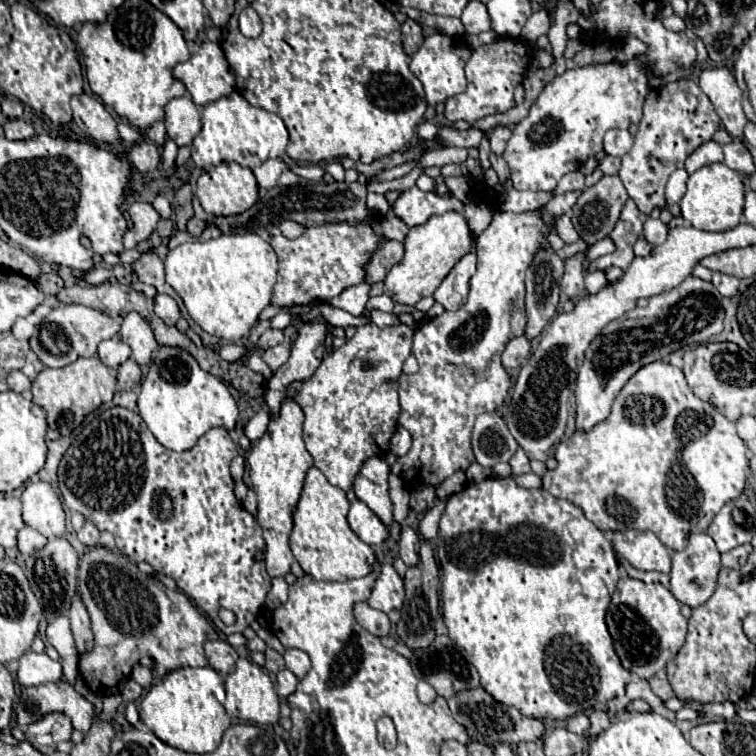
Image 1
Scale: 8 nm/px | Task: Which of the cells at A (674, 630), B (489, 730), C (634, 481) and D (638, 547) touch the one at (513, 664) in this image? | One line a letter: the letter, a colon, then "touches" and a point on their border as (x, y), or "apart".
A: touches (609, 631)
B: touches (510, 705)
C: touches (578, 506)
D: touches (612, 545)

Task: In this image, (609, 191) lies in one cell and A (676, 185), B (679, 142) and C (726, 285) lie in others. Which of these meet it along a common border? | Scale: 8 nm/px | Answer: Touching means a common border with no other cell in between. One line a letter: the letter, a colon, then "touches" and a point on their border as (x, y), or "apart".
A: apart
B: touches (623, 186)
C: apart

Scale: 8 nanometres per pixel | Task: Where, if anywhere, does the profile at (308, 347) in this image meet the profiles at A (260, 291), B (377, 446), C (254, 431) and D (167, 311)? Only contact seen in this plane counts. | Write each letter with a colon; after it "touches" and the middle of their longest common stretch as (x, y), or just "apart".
A: apart
B: touches (304, 379)
C: touches (268, 412)
D: apart

